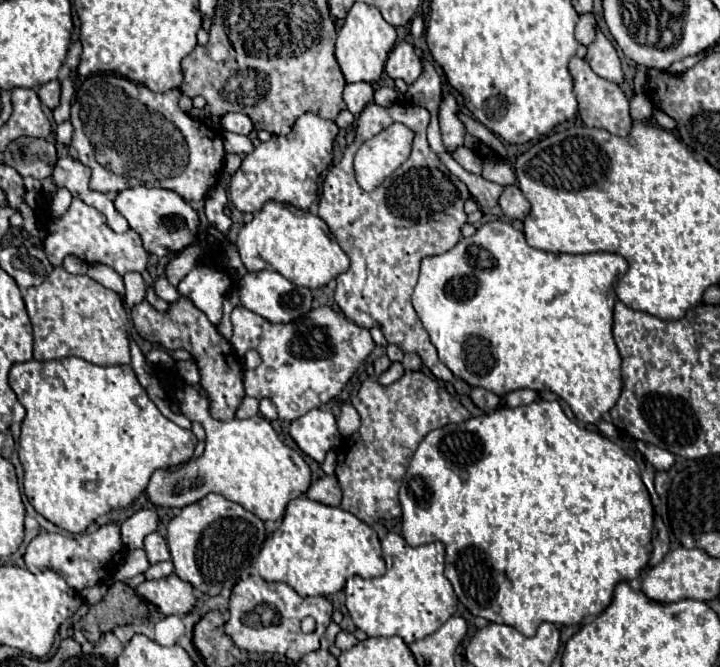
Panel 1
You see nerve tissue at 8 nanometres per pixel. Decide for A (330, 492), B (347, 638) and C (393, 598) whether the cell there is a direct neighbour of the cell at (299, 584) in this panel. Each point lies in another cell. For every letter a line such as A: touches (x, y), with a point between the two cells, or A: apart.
A: touches (320, 502)
B: apart
C: touches (370, 577)

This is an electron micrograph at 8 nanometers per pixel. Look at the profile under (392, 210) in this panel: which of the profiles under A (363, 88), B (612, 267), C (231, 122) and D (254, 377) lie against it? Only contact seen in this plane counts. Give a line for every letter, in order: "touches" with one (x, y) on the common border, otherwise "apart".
A: touches (364, 108)
B: touches (418, 314)
C: apart
D: touches (351, 320)

